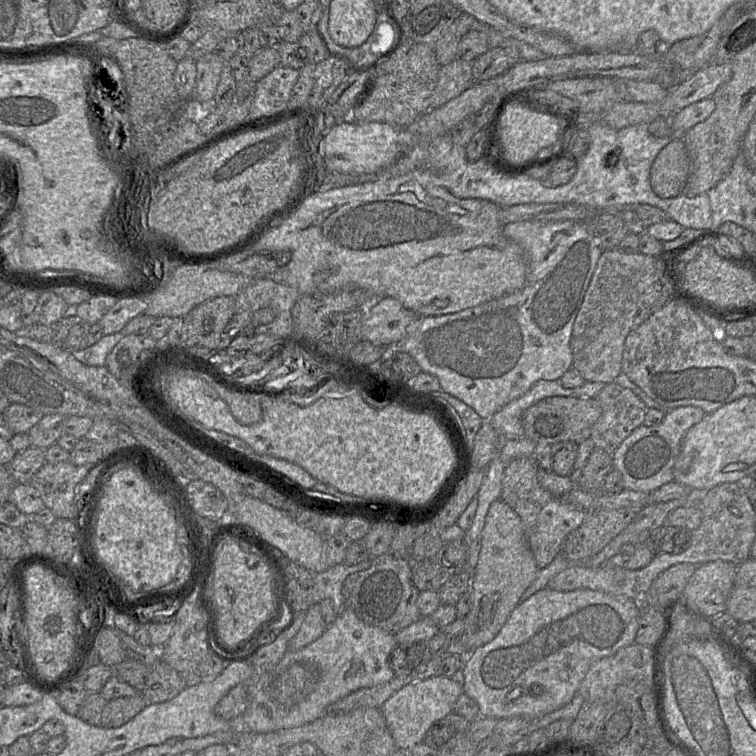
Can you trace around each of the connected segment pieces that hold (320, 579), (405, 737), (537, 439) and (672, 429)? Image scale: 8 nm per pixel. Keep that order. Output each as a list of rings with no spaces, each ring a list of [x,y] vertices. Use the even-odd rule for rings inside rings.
[[[366,559],[355,565],[341,563],[329,566],[325,571],[313,574],[313,604],[324,599],[333,602],[335,612],[339,613],[344,607],[342,585],[348,575],[366,570],[371,565],[371,559]]]
[[[434,675],[406,684],[381,707],[397,749],[408,750],[424,742],[432,725],[454,711],[454,704],[464,692],[463,685],[451,677]]]
[[[547,397],[523,412],[521,423],[524,437],[535,444],[553,445],[569,441],[578,445],[589,439],[590,431],[601,416],[601,413],[602,409],[596,398]]]
[[[679,406],[665,411],[665,416],[660,424],[647,427],[644,424],[634,429],[630,435],[623,440],[612,454],[613,468],[617,469],[623,478],[623,489],[652,492],[662,485],[674,480],[673,466],[681,451],[683,439],[687,431],[699,423],[706,415],[703,409],[696,406]]]

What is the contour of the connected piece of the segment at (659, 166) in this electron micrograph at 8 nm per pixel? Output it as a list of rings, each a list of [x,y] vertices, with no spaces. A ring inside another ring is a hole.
[[[674,138],[664,146],[650,169],[650,184],[660,198],[672,198],[682,193],[690,174],[688,152],[682,138]]]

